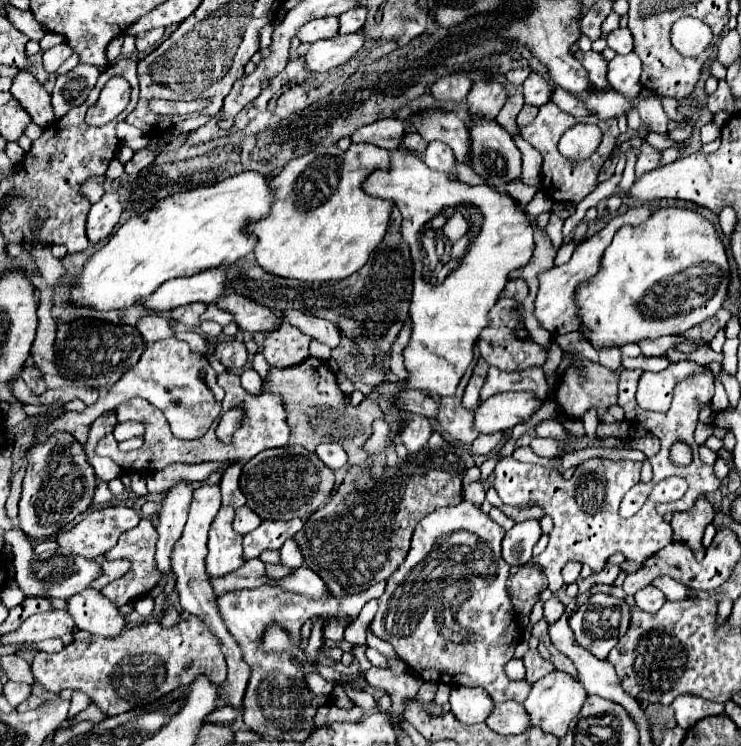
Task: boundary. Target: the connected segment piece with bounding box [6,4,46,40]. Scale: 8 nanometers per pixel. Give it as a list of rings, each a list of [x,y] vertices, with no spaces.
[[[10,4],[6,6],[6,16],[10,18],[10,22],[14,24],[14,28],[18,28],[22,34],[26,34],[30,40],[42,40],[44,34],[46,34],[46,28],[42,28],[36,20],[34,20],[34,14],[28,10],[28,12],[22,12],[18,8],[12,8]]]

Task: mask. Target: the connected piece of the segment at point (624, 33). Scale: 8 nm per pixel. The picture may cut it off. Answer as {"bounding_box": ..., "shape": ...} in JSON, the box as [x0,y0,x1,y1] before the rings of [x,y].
{"bounding_box":[606,28,634,54],"shape":[[[618,28],[618,30],[610,32],[606,40],[608,40],[608,46],[612,50],[616,50],[618,54],[628,54],[634,48],[634,40],[632,40],[632,34],[628,28]]]}

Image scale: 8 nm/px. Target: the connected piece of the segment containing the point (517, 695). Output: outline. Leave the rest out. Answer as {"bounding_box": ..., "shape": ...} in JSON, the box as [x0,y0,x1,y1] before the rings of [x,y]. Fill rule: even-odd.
{"bounding_box":[370,500,532,702],"shape":[[[462,500],[458,506],[438,508],[428,514],[414,530],[406,560],[388,578],[370,630],[374,636],[392,644],[394,652],[426,682],[440,682],[448,686],[482,686],[494,702],[524,702],[532,686],[526,680],[510,680],[504,672],[504,666],[514,656],[522,632],[506,590],[510,564],[502,560],[502,538],[502,526],[490,520],[486,512],[468,500]],[[458,630],[472,630],[474,642],[470,642],[470,632],[466,632],[462,642],[456,642],[454,634]]]}

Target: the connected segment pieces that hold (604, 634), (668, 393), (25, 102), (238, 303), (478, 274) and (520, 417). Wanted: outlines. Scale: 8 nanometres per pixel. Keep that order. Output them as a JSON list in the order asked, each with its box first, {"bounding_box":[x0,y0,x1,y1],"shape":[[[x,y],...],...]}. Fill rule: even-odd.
[{"bounding_box":[568,594,630,660],"shape":[[[596,594],[586,604],[582,604],[576,614],[572,614],[568,618],[568,624],[570,624],[578,644],[582,644],[582,648],[586,648],[590,654],[594,654],[602,660],[616,646],[616,642],[626,634],[628,624],[630,624],[630,608],[626,604],[626,600],[620,600],[616,596]]]},{"bounding_box":[636,362,708,412],"shape":[[[676,362],[676,364],[670,364],[662,372],[644,372],[638,384],[638,392],[636,392],[638,406],[644,410],[654,410],[654,412],[668,410],[676,382],[684,380],[692,372],[708,372],[708,368],[700,364],[696,364],[694,368],[694,364],[696,362]]]},{"bounding_box":[10,70,54,128],"shape":[[[20,70],[14,78],[10,94],[20,102],[20,106],[30,114],[32,122],[48,128],[54,122],[54,112],[50,104],[50,94],[42,88],[40,82],[34,80],[32,74]]]},{"bounding_box":[214,292,280,334],"shape":[[[236,292],[222,294],[214,304],[218,308],[230,312],[242,332],[252,332],[252,334],[254,332],[272,332],[280,324],[278,322],[280,314],[276,314],[268,308],[262,308],[260,304],[246,300],[244,296],[240,296]]]},{"bounding_box":[362,152,534,396],"shape":[[[390,152],[390,170],[382,172],[376,170],[372,176],[368,176],[362,182],[362,190],[370,196],[378,196],[384,200],[392,200],[396,208],[402,212],[402,238],[410,244],[410,254],[414,262],[414,292],[412,292],[412,304],[410,304],[410,318],[414,322],[412,340],[408,348],[404,350],[406,368],[410,372],[410,378],[406,380],[406,388],[422,390],[428,396],[454,396],[456,386],[460,378],[464,376],[468,364],[472,362],[472,348],[478,340],[478,334],[484,326],[488,326],[488,312],[496,304],[500,292],[504,290],[504,284],[508,282],[508,272],[522,268],[534,250],[534,232],[526,218],[526,214],[520,210],[518,202],[512,200],[506,194],[494,192],[490,186],[468,186],[458,180],[450,180],[444,172],[430,170],[420,158],[416,158],[410,152]],[[458,206],[472,206],[478,210],[478,228],[472,230],[472,242],[468,244],[468,250],[464,256],[456,262],[450,258],[450,250],[444,254],[438,254],[436,242],[438,232],[430,228],[430,222],[440,216],[442,212],[450,212]]]},{"bounding_box":[474,392,544,434],"shape":[[[504,392],[488,398],[476,410],[474,426],[482,434],[494,434],[528,422],[530,416],[544,402],[532,396],[532,392]]]}]

